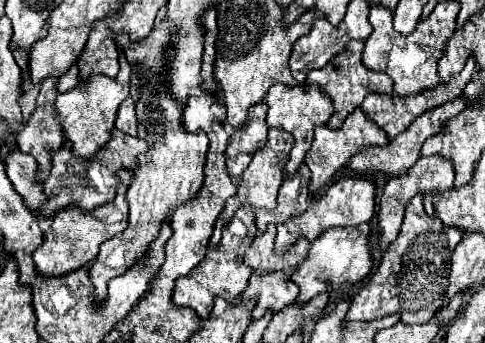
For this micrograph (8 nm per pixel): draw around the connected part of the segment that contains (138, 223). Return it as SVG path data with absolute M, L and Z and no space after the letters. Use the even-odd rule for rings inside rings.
M161 20L145 40L125 44L125 56L129 64L131 66L139 64L145 70L141 98L137 102L137 120L139 120L139 138L147 140L151 150L139 156L139 168L127 190L129 226L121 234L101 244L99 256L89 268L89 278L95 288L95 304L105 302L107 282L113 276L125 274L129 266L139 264L147 256L151 242L159 236L159 226L163 226L163 218L169 218L171 212L183 206L183 202L195 198L205 180L203 168L205 168L205 154L209 148L209 140L203 132L189 134L183 130L181 126L183 106L179 106L179 102L171 98L171 94L163 84L163 60L167 56L165 46L169 42L167 38L169 38L169 24L167 20Z

